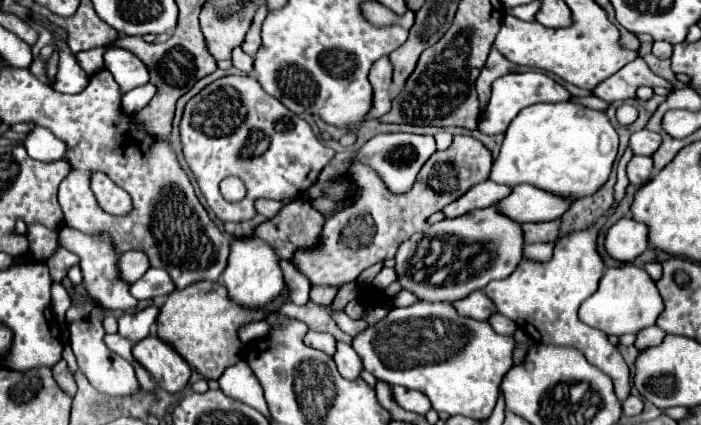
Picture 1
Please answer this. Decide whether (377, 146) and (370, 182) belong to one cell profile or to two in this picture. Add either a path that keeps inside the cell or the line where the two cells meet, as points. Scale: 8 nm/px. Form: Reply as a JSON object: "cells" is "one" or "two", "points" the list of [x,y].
{"cells":"two","points":[[353,164],[360,162],[362,165],[372,168],[380,176],[381,182],[384,182],[385,186],[395,196],[405,195],[409,191]]}

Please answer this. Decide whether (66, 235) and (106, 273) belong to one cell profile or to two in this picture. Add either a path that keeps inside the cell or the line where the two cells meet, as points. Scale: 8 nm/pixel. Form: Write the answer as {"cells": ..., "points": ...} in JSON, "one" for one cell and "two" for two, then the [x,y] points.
{"cells":"one","points":[[109,266]]}

